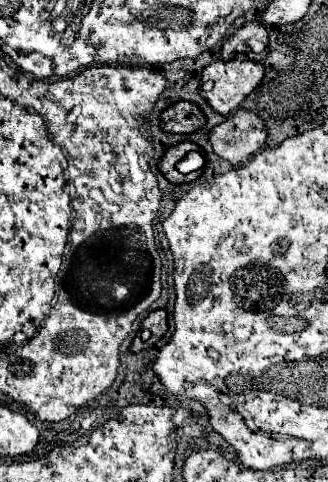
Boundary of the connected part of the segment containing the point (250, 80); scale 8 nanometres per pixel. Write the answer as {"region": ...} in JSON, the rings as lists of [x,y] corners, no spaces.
{"region":[[[234,56],[234,60],[228,62],[212,62],[204,68],[202,82],[212,80],[214,88],[202,92],[202,96],[218,114],[228,116],[264,80],[264,72],[264,66],[248,56]]]}

